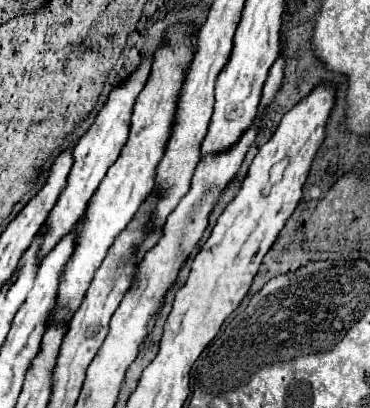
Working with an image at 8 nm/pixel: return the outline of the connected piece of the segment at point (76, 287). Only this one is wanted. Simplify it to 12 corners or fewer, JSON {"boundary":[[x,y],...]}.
{"boundary":[[170,26],[128,140],[78,224],[52,324],[68,324],[152,192],[194,56]]}

